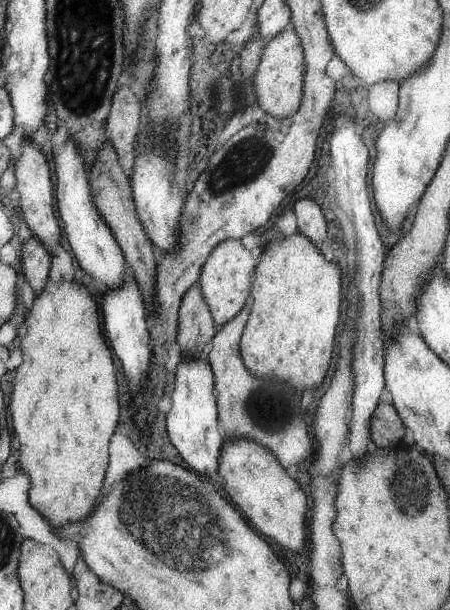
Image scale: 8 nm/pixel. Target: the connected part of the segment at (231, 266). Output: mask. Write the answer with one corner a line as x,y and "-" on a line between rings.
225,240
208,257
198,283
203,299
209,306
211,315
217,325
227,324
228,321
231,321
240,313
241,309
245,308
249,293
252,293
251,279
254,279
253,269
255,269
255,259
243,247
241,240

